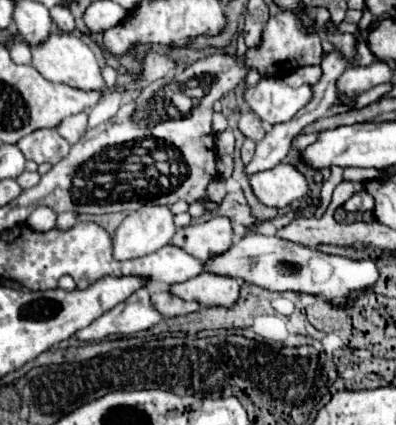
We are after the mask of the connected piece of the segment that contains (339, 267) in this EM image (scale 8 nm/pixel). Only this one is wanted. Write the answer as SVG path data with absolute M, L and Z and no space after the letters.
M246 234L232 248L206 262L206 270L230 278L242 278L274 292L300 292L324 296L334 304L346 304L358 292L370 288L378 280L378 268L374 260L348 260L340 256L328 256L324 252L312 252L290 240L264 234Z

